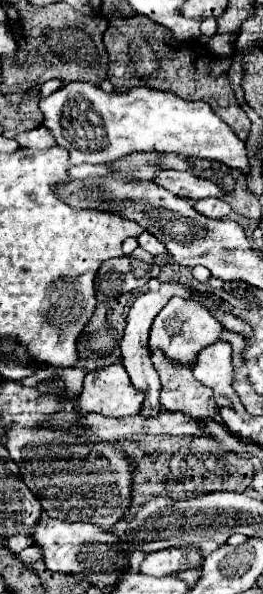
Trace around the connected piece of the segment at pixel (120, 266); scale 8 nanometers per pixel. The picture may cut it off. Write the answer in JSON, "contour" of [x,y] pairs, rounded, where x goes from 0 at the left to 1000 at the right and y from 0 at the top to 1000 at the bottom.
{"contour":[[[517,419],[502,429],[464,429],[395,439],[365,460],[365,503],[373,510],[441,503],[464,493],[548,483],[570,470],[608,463],[608,449],[586,433],[548,419]]]}

